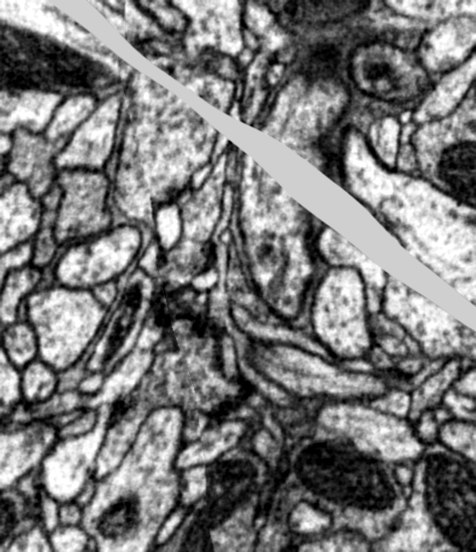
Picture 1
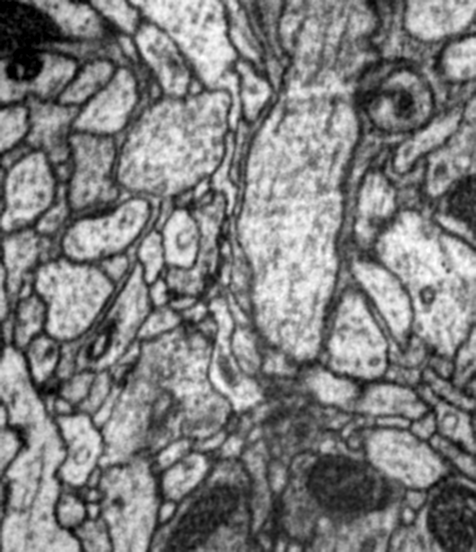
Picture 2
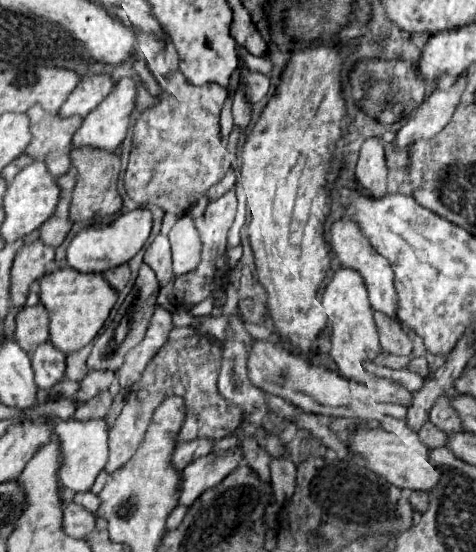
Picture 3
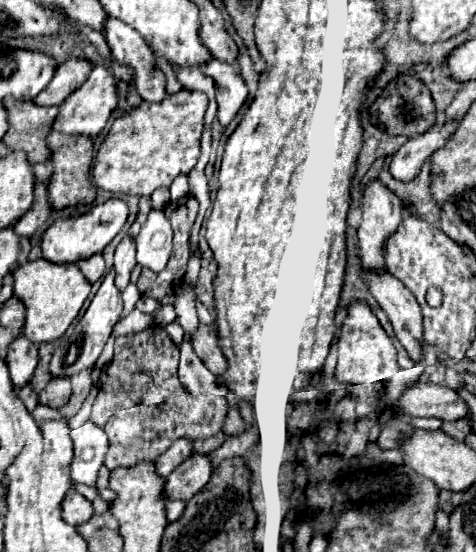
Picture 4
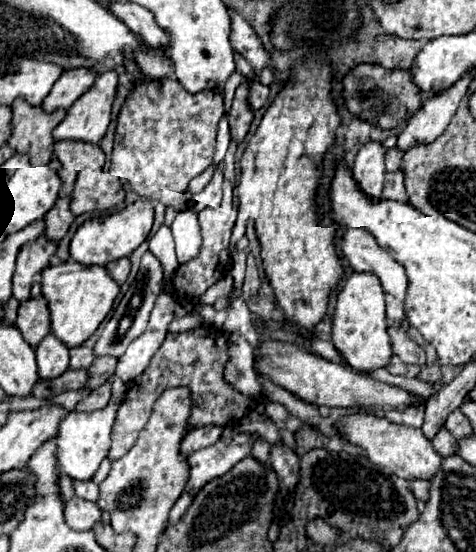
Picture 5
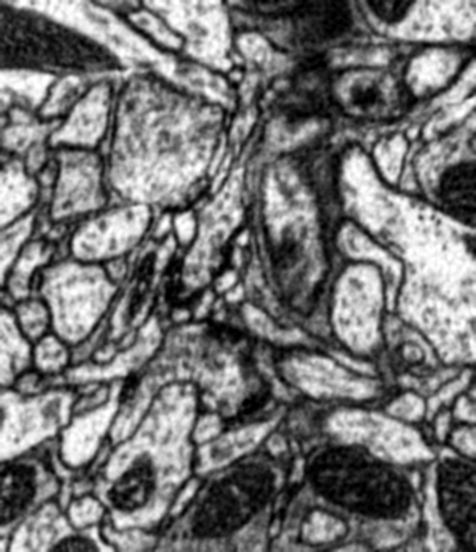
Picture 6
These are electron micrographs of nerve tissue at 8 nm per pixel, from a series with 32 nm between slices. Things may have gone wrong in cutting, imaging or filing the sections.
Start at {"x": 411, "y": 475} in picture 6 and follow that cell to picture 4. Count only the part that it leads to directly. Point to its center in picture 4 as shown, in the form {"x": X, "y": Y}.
{"x": 450, "y": 500}

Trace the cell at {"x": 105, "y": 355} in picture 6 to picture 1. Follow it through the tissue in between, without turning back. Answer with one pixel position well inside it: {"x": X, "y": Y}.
{"x": 90, "y": 384}

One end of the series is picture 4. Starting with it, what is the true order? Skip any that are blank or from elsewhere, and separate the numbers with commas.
4, 2, 3, 5, 1, 6

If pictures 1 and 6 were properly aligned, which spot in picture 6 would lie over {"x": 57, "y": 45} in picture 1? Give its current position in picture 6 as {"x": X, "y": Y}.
{"x": 53, "y": 24}

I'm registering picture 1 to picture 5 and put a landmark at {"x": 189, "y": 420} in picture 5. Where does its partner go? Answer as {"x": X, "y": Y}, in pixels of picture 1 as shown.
{"x": 178, "y": 440}

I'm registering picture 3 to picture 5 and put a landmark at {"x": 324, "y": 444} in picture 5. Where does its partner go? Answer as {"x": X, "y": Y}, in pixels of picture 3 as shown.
{"x": 321, "y": 452}

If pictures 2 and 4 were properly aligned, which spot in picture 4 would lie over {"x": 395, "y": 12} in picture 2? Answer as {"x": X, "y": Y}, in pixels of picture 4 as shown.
{"x": 394, "y": 15}

